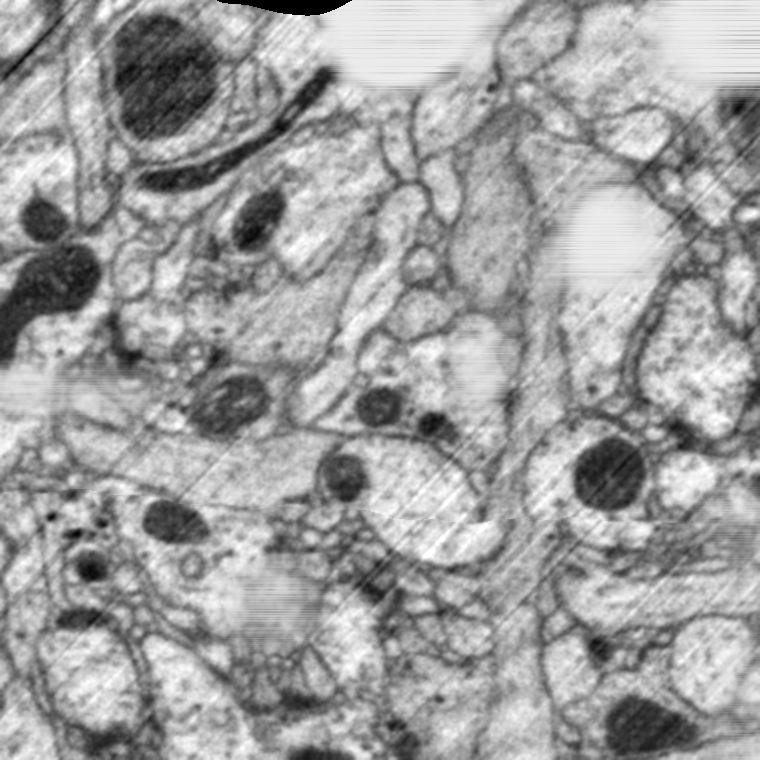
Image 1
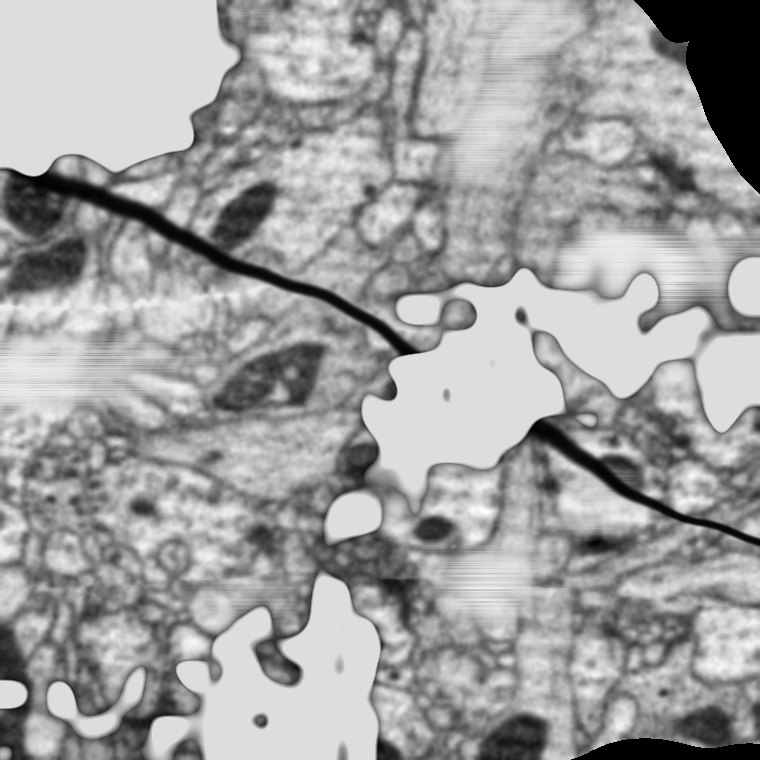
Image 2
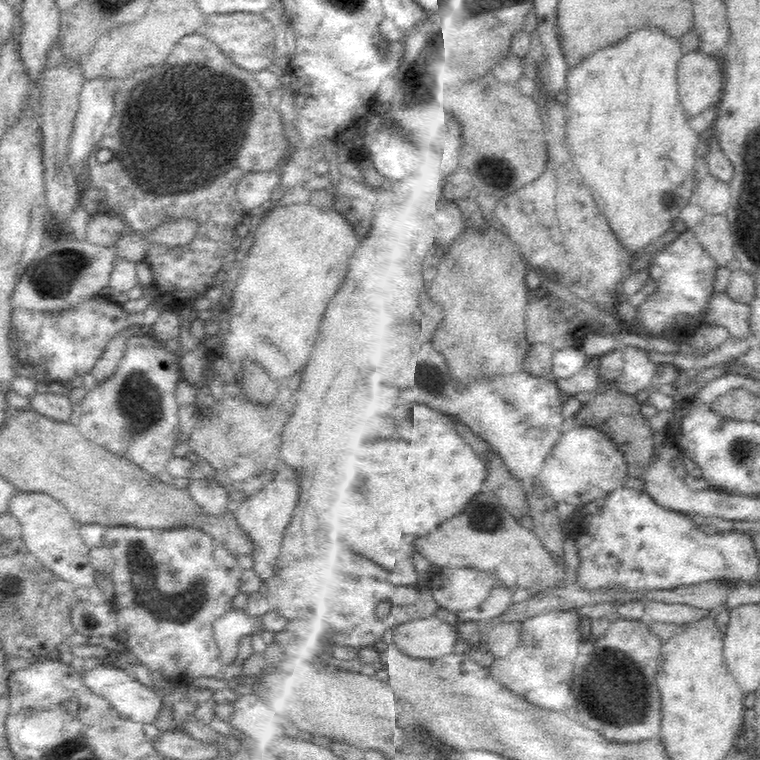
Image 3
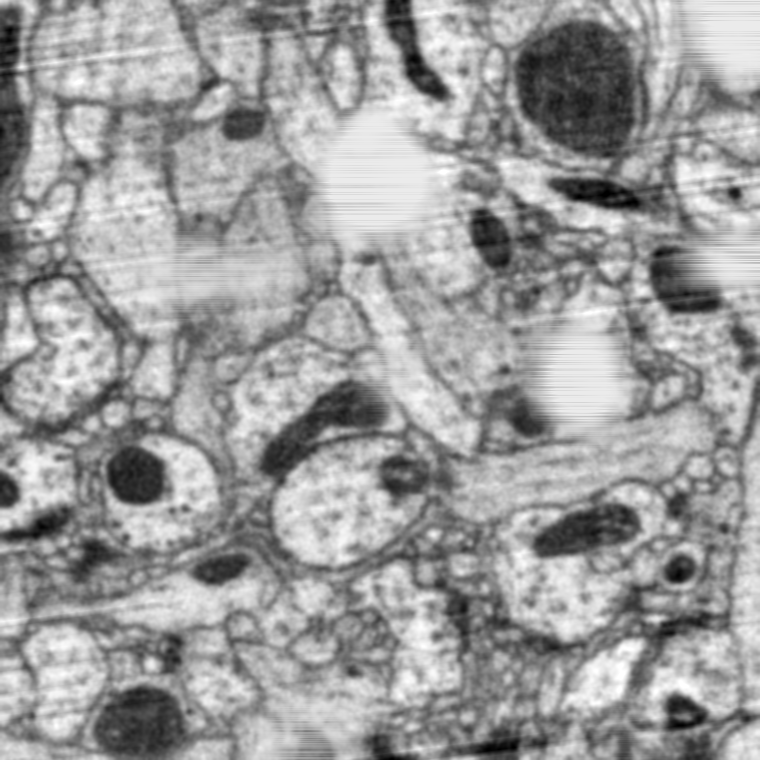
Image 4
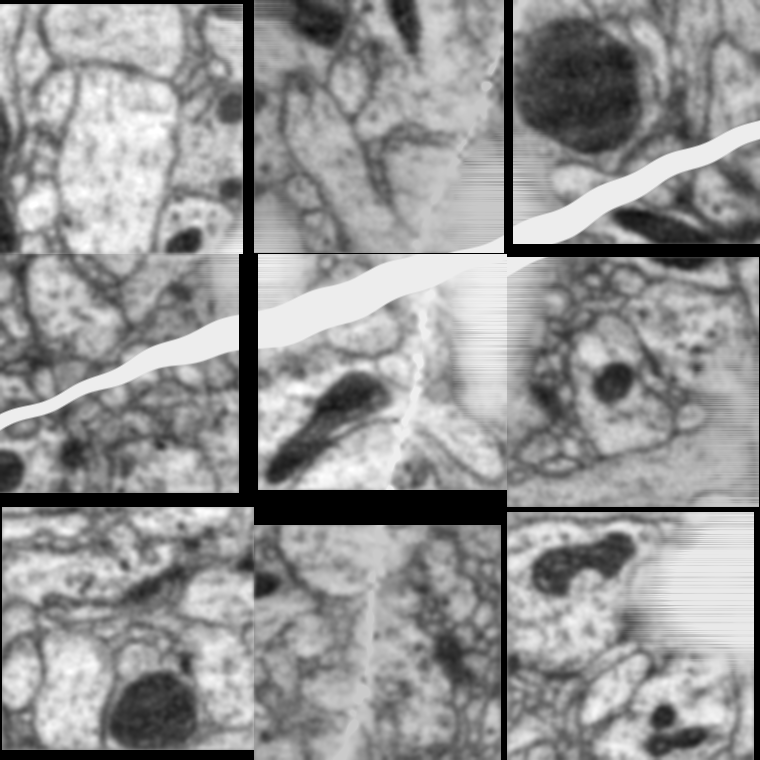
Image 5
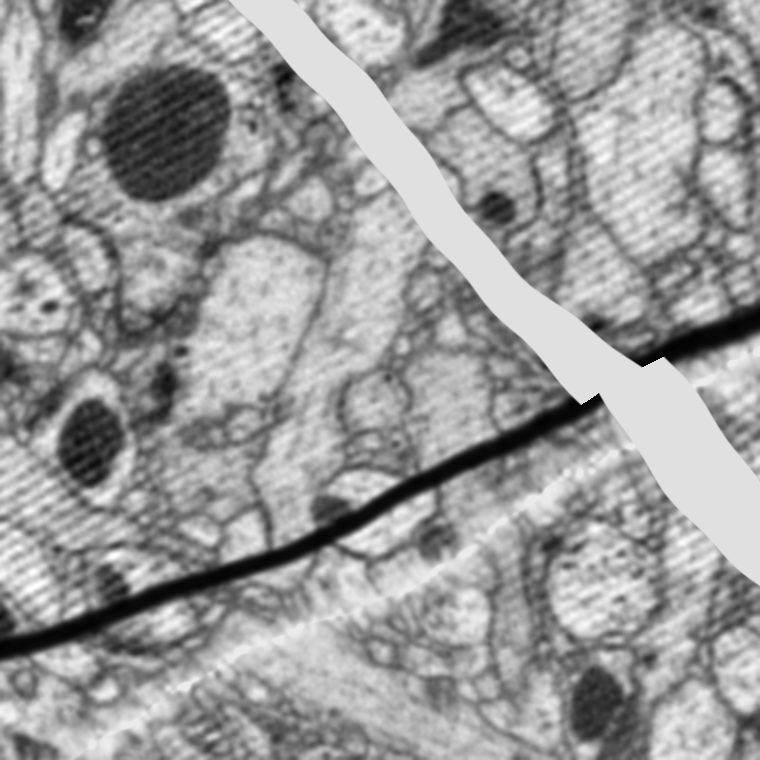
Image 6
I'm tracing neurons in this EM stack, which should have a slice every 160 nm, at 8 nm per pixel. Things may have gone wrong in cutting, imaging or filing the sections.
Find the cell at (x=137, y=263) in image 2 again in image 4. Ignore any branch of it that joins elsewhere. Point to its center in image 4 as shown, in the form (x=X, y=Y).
(x=613, y=260)

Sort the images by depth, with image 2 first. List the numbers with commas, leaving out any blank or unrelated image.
2, 1, 4, 5, 3, 6

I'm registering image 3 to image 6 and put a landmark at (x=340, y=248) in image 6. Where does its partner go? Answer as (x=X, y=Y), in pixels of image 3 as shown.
(x=361, y=237)

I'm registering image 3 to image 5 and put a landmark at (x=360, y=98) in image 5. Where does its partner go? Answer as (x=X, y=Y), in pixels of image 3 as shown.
(x=392, y=144)

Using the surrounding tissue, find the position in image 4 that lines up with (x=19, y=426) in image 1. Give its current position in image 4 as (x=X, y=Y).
(x=725, y=426)

